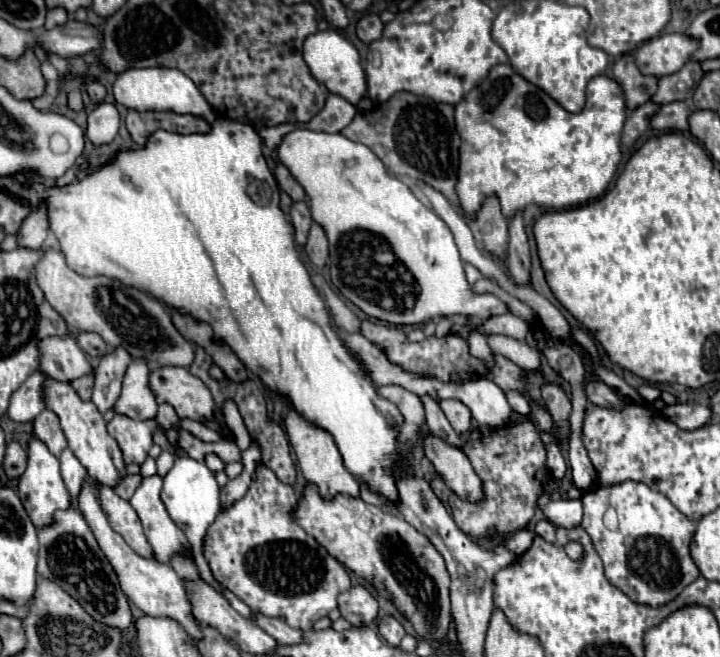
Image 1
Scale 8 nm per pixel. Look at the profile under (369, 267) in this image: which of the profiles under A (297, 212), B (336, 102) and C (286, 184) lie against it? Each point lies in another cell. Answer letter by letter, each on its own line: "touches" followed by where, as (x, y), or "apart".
A: touches (309, 210)
B: touches (320, 131)
C: touches (294, 178)

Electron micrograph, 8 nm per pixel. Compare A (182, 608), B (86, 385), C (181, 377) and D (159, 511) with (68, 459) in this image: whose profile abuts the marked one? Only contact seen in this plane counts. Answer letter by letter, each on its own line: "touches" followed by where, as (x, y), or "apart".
A: touches (82, 486)
B: apart
C: apart
D: apart

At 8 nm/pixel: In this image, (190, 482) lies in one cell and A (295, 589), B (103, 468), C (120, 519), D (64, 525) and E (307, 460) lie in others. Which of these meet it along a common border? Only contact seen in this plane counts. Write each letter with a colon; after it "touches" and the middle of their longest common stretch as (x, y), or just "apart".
A: touches (204, 556)
B: apart
C: apart
D: apart
E: apart

